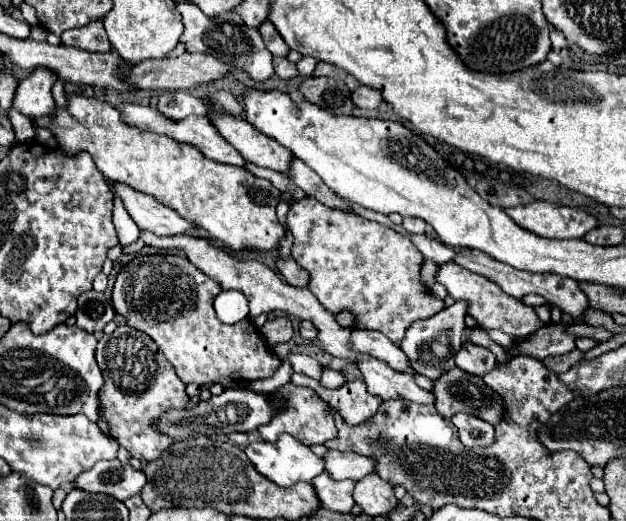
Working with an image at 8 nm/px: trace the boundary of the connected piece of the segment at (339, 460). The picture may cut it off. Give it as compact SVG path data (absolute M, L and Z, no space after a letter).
M329 451L325 457L325 471L333 479L353 479L359 481L369 473L377 471L377 459L357 455L357 453L341 453Z

